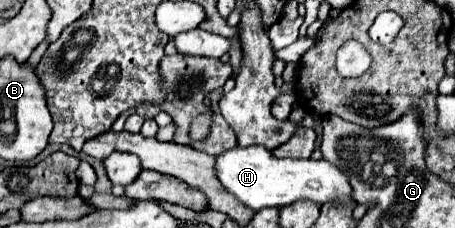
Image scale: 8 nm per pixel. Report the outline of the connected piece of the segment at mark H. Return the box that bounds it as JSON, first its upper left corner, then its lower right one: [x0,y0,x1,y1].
[215,145,351,211]

